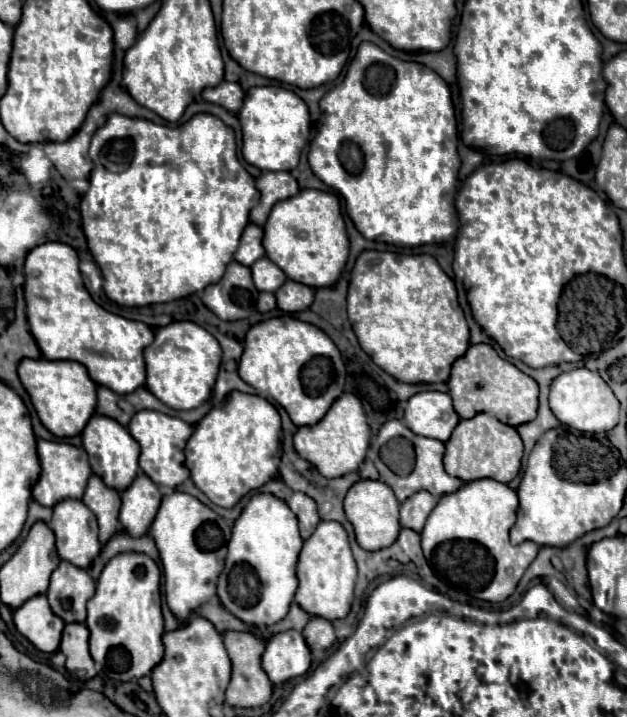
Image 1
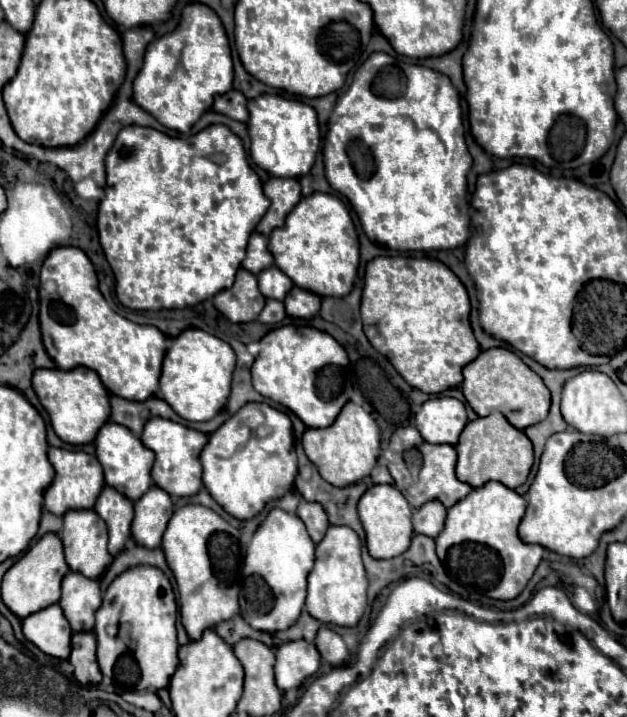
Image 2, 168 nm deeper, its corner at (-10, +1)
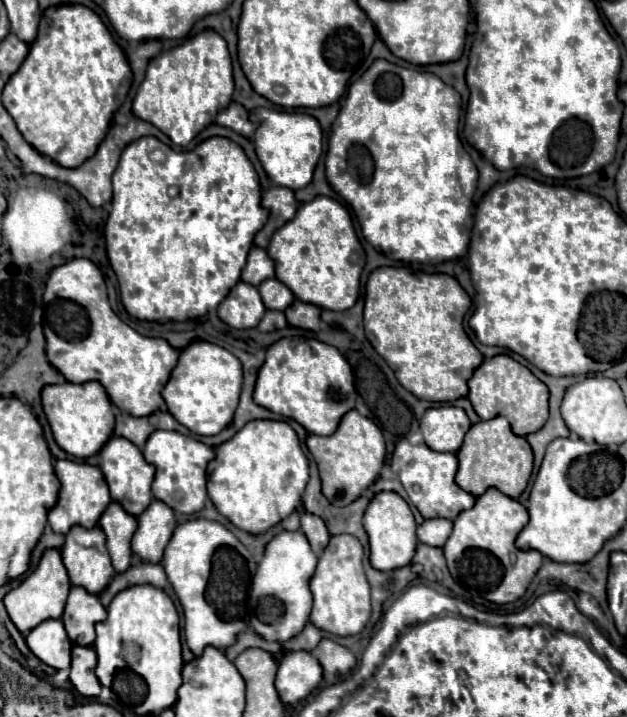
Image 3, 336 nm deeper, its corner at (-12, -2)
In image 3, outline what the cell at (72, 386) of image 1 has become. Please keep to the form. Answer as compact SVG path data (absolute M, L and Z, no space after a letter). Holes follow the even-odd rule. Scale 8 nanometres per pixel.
M97 381L89 383L63 383L63 385L47 385L43 389L43 411L53 431L55 443L69 455L87 459L111 439L115 427L115 415L111 401Z

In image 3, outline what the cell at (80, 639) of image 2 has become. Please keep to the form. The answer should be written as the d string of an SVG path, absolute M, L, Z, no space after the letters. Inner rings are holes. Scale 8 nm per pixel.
M79 645L73 647L69 681L83 697L99 697L101 685L99 679L95 677L95 665L97 657L91 647L79 647Z

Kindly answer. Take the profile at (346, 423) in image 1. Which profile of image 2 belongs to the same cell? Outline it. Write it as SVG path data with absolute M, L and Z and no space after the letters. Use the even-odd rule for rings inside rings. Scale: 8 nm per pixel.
M347 402L335 422L327 428L307 428L303 434L307 458L317 466L319 474L333 486L349 486L369 476L379 458L379 426L372 414L355 402Z

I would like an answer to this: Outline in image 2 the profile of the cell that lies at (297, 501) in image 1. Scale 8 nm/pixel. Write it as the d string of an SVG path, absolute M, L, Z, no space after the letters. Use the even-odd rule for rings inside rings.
M301 500L301 502L299 502L299 508L297 508L297 516L305 522L311 540L313 540L315 544L321 542L321 538L325 536L325 532L327 532L327 528L329 528L327 514L325 514L323 506L321 506L319 502Z

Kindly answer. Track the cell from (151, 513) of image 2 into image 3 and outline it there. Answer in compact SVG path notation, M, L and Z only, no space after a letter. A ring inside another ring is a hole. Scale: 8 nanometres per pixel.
M153 501L143 515L137 517L137 531L131 543L133 553L147 563L159 563L163 559L163 551L177 527L173 509L163 501Z

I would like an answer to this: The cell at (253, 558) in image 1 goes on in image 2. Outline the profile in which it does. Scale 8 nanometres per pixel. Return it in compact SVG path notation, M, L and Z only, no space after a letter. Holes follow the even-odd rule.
M271 508L247 544L243 564L241 616L257 630L287 630L301 614L307 592L307 576L313 570L315 544L297 514Z

